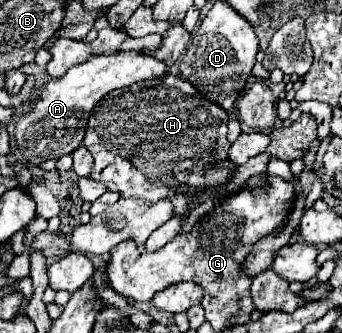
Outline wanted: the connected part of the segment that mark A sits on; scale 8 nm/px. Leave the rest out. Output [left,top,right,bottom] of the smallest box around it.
[16,51,168,165]

